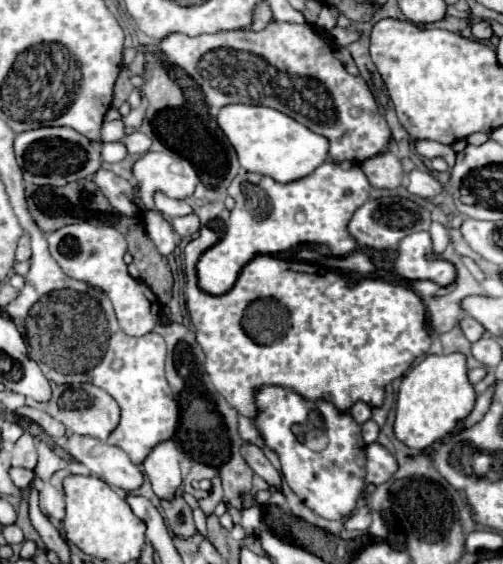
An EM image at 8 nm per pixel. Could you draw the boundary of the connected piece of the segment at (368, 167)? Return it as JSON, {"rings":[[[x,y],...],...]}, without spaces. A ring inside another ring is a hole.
{"rings":[[[391,141],[391,147],[387,153],[381,153],[373,159],[363,161],[361,169],[375,189],[397,189],[403,181],[403,169],[397,159],[395,141]]]}

